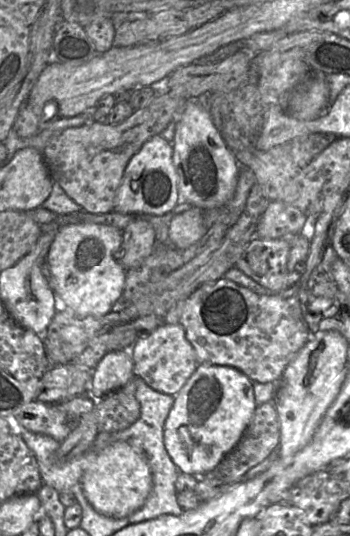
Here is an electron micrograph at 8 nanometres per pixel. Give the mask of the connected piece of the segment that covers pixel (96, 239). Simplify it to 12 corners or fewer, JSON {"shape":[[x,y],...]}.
{"shape":[[57,231],[47,262],[59,303],[78,317],[119,305],[122,232]]}

